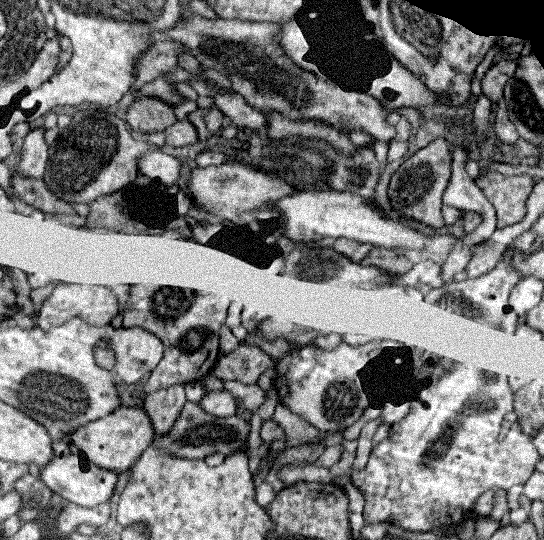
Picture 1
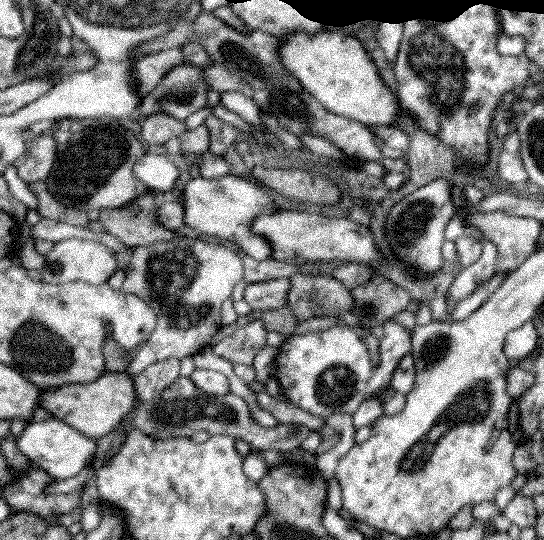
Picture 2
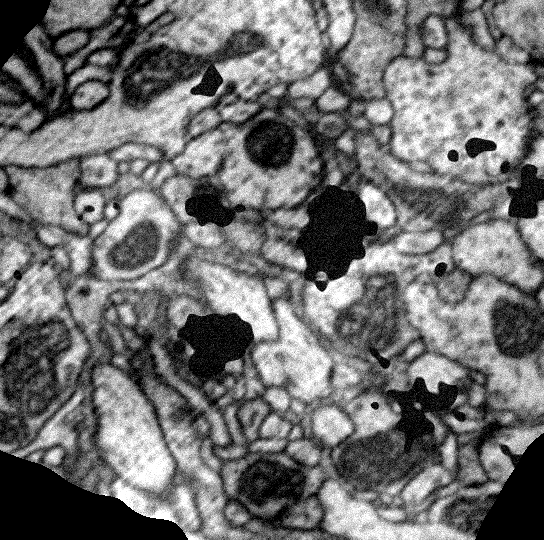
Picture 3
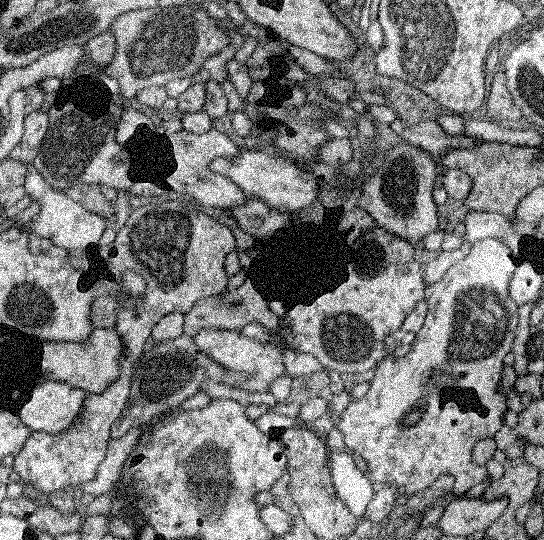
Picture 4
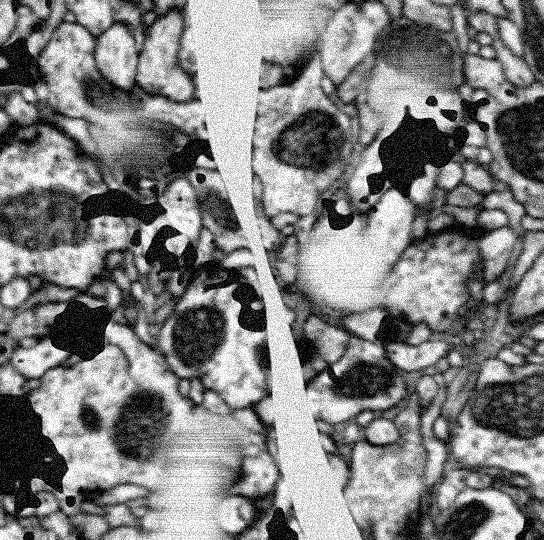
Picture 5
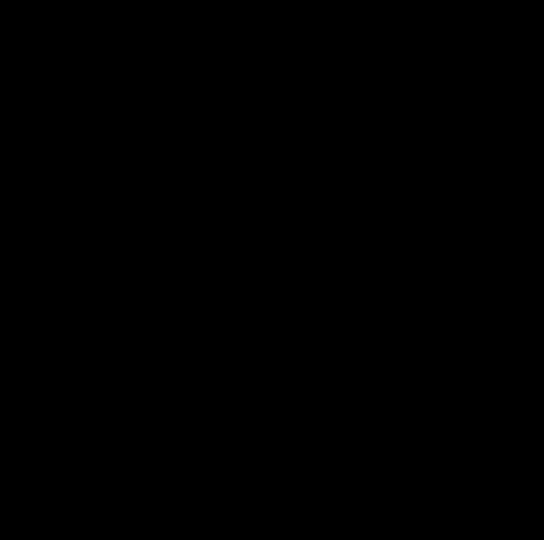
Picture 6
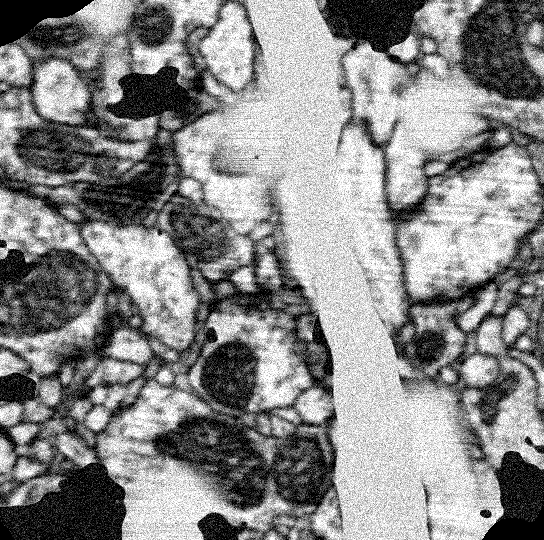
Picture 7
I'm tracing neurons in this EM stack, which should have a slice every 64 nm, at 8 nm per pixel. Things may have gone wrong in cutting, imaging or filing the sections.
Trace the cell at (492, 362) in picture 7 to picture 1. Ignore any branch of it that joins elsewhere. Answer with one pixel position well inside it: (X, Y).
(473, 219)

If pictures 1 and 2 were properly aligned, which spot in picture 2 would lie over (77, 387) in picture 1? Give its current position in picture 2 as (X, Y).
(72, 347)

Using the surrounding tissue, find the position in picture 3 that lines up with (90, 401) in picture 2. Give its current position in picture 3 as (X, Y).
(494, 250)

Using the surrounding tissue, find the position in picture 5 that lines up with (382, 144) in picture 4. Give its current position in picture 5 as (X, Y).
(414, 365)

